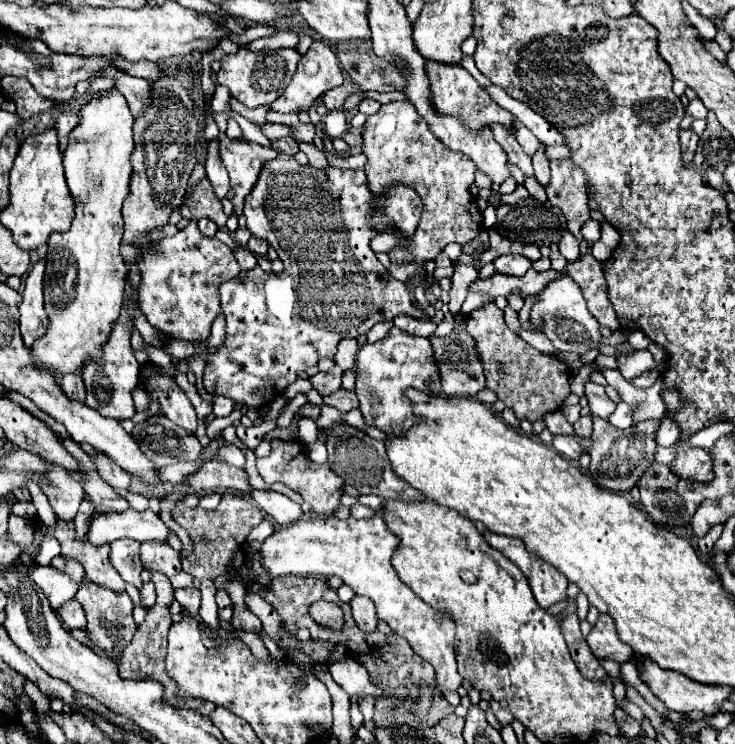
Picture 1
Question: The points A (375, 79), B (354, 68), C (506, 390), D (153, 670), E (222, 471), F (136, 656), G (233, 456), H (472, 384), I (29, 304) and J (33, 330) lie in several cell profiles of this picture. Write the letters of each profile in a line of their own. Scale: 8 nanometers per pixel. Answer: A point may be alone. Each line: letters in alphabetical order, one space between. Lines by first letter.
A B
C
D F
E
G
H
I J

